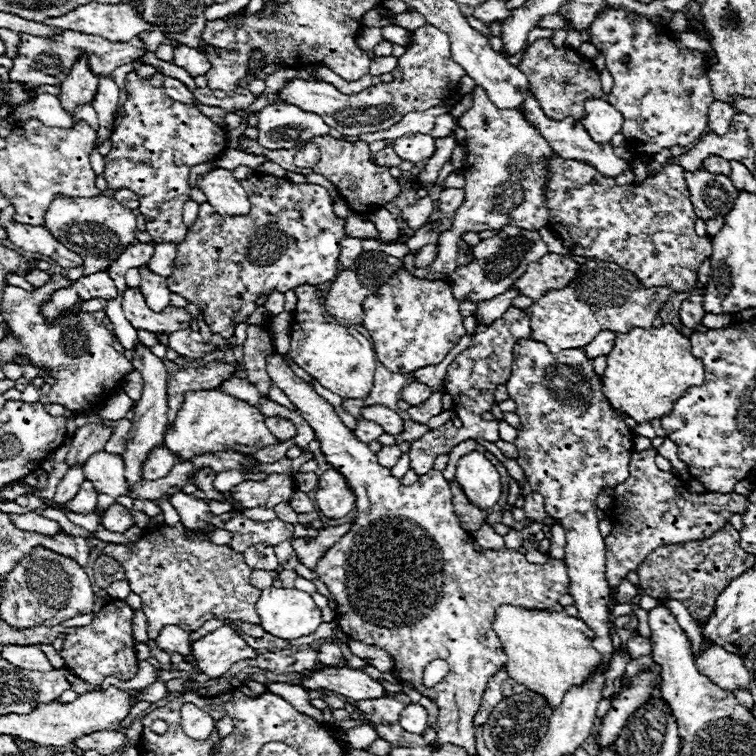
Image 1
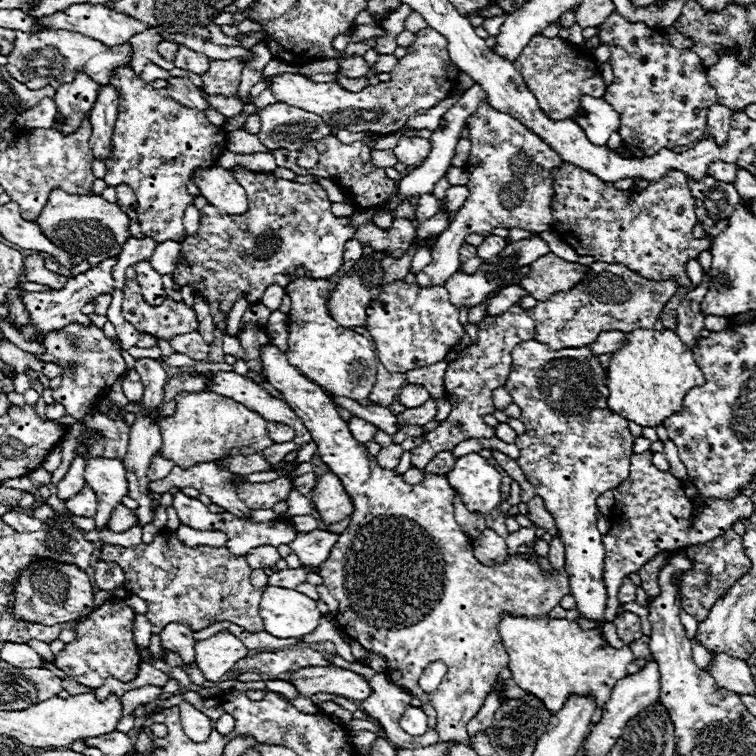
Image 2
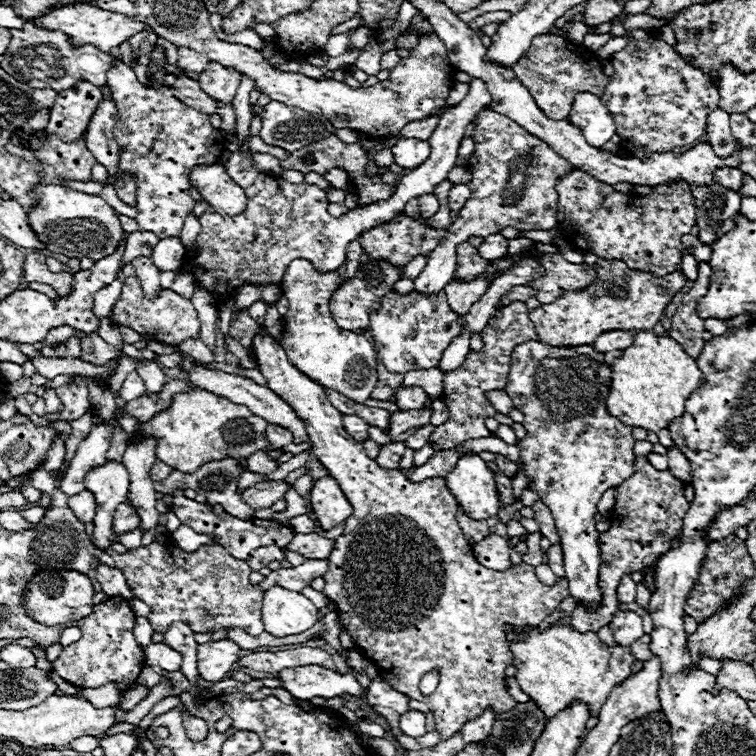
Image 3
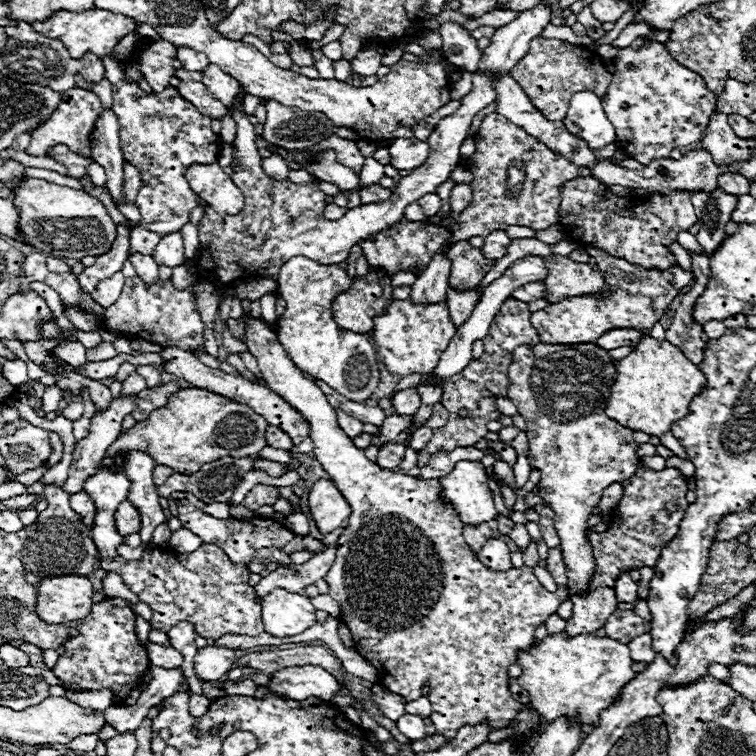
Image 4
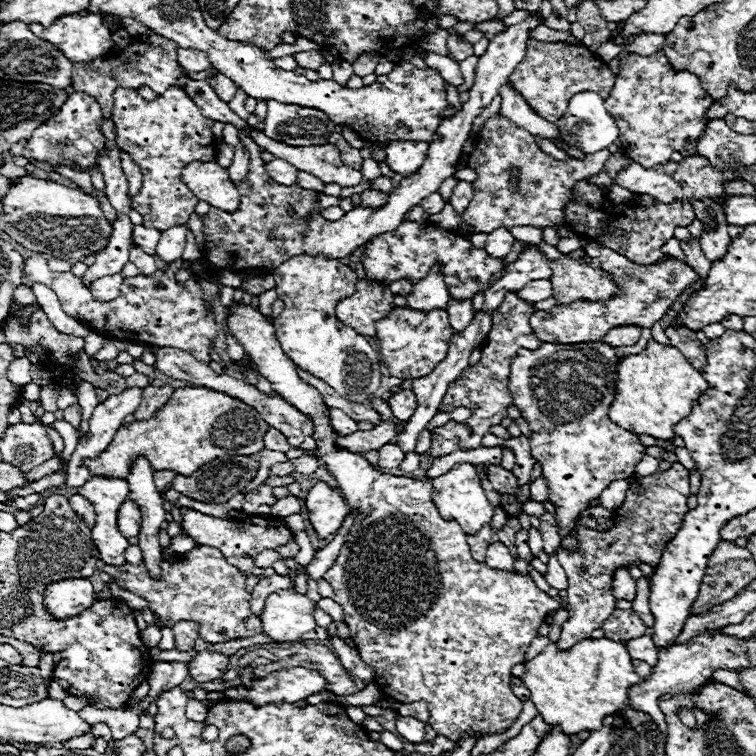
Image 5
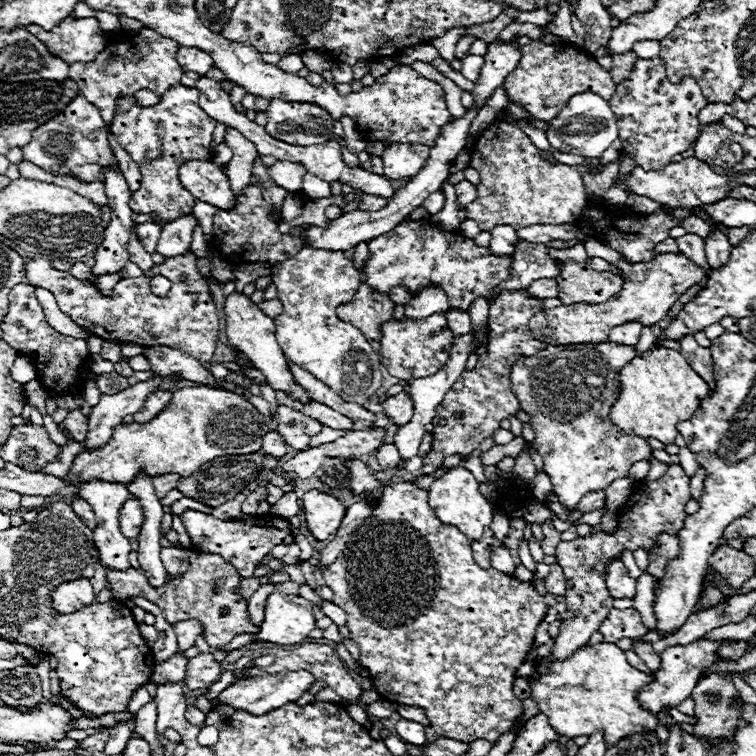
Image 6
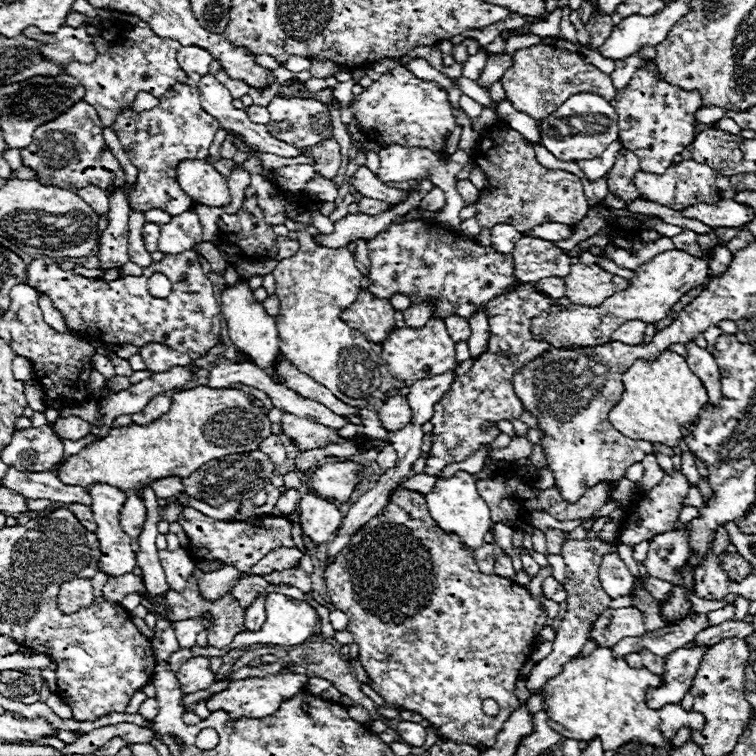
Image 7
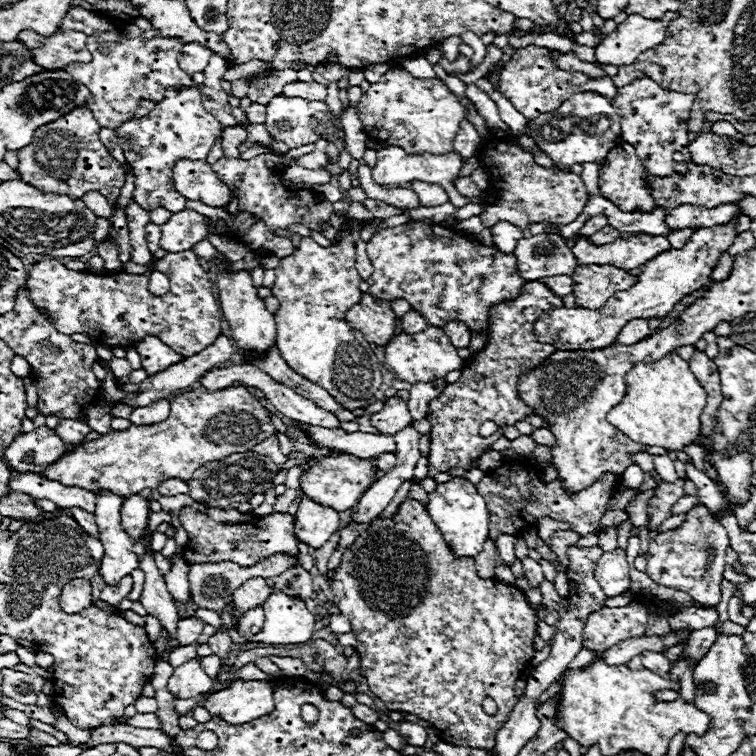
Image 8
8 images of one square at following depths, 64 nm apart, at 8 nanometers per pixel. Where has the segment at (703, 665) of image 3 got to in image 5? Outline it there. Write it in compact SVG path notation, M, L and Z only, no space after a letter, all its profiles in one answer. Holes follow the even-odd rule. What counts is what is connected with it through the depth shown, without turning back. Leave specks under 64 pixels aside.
M718 669L714 672L712 678L717 682L736 688L736 690L740 690L742 694L748 694L748 692L746 692L746 688L742 686L742 682L738 680L738 674L736 674L736 671Z

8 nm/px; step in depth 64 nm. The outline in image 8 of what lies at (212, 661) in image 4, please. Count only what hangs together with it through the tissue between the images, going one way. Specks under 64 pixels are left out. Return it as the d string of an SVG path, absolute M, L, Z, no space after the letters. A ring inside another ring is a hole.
M194 658L178 668L174 668L168 680L168 692L174 694L178 700L194 698L198 694L208 694L214 686L214 680L206 676L200 662Z

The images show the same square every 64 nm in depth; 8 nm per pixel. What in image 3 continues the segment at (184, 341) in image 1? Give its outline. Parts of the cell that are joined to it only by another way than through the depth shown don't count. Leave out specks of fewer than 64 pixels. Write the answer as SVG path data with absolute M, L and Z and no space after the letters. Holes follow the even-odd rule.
M186 340L178 348L182 352L186 352L186 354L190 354L192 358L196 358L198 362L204 362L204 364L212 364L214 362L212 352L208 350L208 346L202 340Z

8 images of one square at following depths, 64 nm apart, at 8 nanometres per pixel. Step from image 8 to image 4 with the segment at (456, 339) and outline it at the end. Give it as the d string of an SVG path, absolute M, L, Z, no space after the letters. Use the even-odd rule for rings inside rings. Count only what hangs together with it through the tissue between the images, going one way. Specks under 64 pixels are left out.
M452 288L448 290L446 294L446 304L448 304L448 310L450 310L450 318L454 320L454 326L460 328L468 316L472 314L474 306L478 302L478 292L476 288L474 290L468 290L468 292L454 292Z

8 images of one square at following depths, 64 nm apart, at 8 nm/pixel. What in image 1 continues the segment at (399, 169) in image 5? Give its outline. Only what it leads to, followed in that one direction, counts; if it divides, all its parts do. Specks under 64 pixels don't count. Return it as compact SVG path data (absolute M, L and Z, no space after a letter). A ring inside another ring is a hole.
M404 134L392 142L394 152L412 164L422 164L434 152L434 140L428 134Z

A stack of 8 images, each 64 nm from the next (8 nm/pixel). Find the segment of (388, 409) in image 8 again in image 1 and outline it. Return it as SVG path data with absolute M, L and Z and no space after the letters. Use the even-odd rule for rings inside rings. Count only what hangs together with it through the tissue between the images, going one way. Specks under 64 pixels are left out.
M410 382L408 386L404 386L402 390L402 400L406 400L410 406L418 406L424 400L428 400L428 396L432 394L432 390L426 384L420 382Z

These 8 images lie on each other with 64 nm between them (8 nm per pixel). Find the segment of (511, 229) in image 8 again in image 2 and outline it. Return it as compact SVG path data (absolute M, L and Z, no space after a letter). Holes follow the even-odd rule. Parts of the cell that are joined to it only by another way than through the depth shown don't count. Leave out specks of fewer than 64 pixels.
M488 236L488 238L484 238L484 242L478 246L478 256L480 256L482 260L488 260L488 258L498 256L504 248L506 248L506 240L504 240L504 238L500 238L500 236Z

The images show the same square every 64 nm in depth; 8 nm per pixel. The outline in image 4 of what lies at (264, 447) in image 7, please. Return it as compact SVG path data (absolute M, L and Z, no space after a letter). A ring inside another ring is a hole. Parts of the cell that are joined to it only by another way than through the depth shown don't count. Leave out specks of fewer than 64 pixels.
M268 426L266 428L266 442L272 448L280 448L280 450L290 450L292 442L288 434L282 434L282 430L278 430L276 426Z

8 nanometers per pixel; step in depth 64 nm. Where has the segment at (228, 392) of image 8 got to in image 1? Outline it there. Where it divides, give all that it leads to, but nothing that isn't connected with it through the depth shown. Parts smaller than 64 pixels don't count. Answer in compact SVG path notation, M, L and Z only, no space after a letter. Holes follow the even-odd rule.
M220 390L186 392L174 424L168 426L164 432L166 448L174 456L178 456L180 462L190 462L194 456L216 452L256 454L264 446L272 446L276 442L278 440L266 428L260 410L254 410L254 406L228 394L222 394Z

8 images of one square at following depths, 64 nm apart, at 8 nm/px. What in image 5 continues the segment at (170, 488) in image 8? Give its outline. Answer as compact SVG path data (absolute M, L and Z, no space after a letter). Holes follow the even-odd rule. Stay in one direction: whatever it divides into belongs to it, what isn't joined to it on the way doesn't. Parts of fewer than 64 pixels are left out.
M168 470L168 472L154 472L154 484L156 484L158 492L162 494L162 492L166 490L166 486L168 486L174 478L176 478L176 474L174 474L172 470Z

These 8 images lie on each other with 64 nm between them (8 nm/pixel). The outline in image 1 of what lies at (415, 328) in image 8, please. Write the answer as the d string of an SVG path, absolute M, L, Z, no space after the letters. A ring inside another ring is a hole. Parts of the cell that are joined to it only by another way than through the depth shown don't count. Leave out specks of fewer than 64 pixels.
M474 88L474 106L462 116L460 126L468 132L468 158L462 174L466 178L466 198L452 218L452 228L438 238L438 256L426 268L414 268L412 274L422 280L446 280L456 268L458 244L466 232L500 230L504 226L518 226L524 230L540 230L550 222L544 184L548 162L554 150L546 144L540 132L516 110L496 108L482 88ZM520 154L520 160L514 156Z

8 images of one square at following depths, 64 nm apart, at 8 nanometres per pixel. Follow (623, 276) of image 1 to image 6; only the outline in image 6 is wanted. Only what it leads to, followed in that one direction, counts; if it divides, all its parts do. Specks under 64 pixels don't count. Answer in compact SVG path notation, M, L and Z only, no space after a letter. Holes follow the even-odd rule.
M590 238L585 242L585 249L588 257L600 257L608 261L611 265L618 266L622 272L624 272L624 282L626 286L622 286L622 290L610 298L608 302L602 302L602 304L568 304L568 306L556 306L556 308L550 308L550 310L542 310L538 312L532 320L530 320L530 330L532 330L532 336L540 342L546 342L546 344L554 344L554 346L566 346L566 344L600 344L600 342L606 342L608 340L608 334L614 326L620 326L620 324L626 324L626 322L642 322L644 326L652 326L656 324L658 320L662 320L666 316L666 312L672 308L672 304L688 290L692 288L694 284L702 282L708 278L708 274L704 272L704 268L700 268L698 264L694 264L692 260L688 260L682 252L674 254L674 252L666 252L666 254L658 254L654 260L650 262L638 262L638 264L626 264L621 254L605 246L600 241Z

